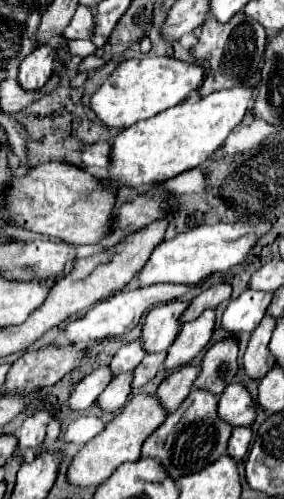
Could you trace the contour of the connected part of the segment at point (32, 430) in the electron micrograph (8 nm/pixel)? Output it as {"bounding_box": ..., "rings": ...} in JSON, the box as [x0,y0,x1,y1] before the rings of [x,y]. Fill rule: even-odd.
{"bounding_box":[18,410,54,452],"rings":[[[38,410],[30,418],[26,418],[20,432],[18,432],[18,438],[20,438],[18,452],[22,452],[24,448],[38,448],[46,436],[46,426],[52,420],[54,420],[54,416],[48,410]]]}

